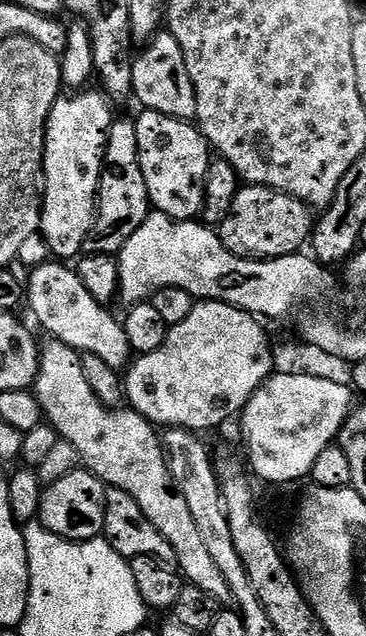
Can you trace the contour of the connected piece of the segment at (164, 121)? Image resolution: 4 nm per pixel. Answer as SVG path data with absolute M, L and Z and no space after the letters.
M149 110L139 113L134 120L136 146L151 205L173 220L194 220L202 211L206 193L206 179L212 159L210 145L191 121L177 120L168 114Z

